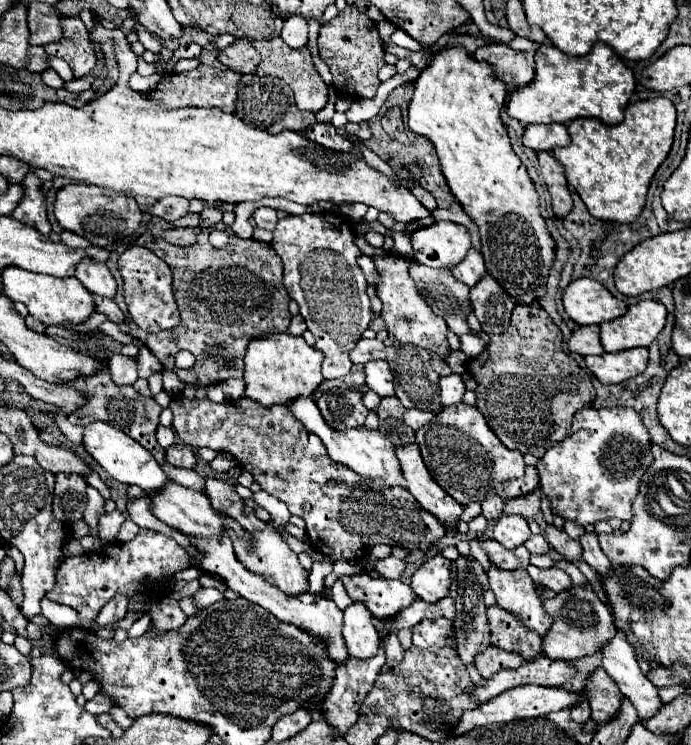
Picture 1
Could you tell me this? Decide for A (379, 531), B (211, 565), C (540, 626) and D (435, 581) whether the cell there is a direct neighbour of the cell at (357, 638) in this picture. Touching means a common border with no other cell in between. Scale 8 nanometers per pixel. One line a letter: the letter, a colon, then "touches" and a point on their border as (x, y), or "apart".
A: apart
B: touches (343, 637)
C: apart
D: apart

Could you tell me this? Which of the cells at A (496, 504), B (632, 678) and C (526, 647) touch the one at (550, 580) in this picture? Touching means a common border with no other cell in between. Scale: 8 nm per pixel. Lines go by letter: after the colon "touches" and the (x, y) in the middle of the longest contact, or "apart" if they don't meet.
A: apart
B: apart
C: apart

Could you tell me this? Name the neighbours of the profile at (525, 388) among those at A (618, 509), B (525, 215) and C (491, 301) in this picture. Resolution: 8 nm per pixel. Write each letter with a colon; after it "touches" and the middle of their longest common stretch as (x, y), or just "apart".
A: touches (567, 435)
B: touches (523, 303)
C: touches (508, 323)

